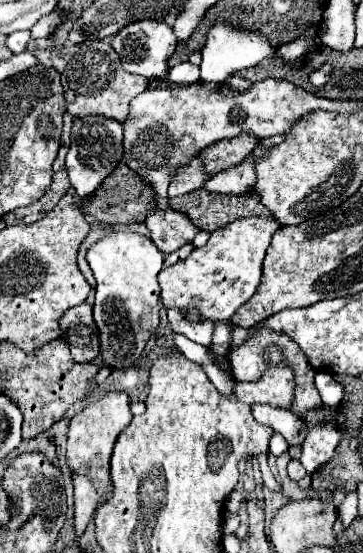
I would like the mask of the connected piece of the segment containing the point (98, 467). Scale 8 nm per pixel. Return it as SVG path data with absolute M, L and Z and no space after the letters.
M110 392L98 402L88 404L82 412L70 418L66 464L70 466L70 472L72 472L74 504L76 504L74 524L76 524L78 536L84 532L86 524L92 520L96 506L110 496L112 446L118 434L126 428L126 424L130 424L130 420L132 420L132 412L130 412L130 398L126 392Z

